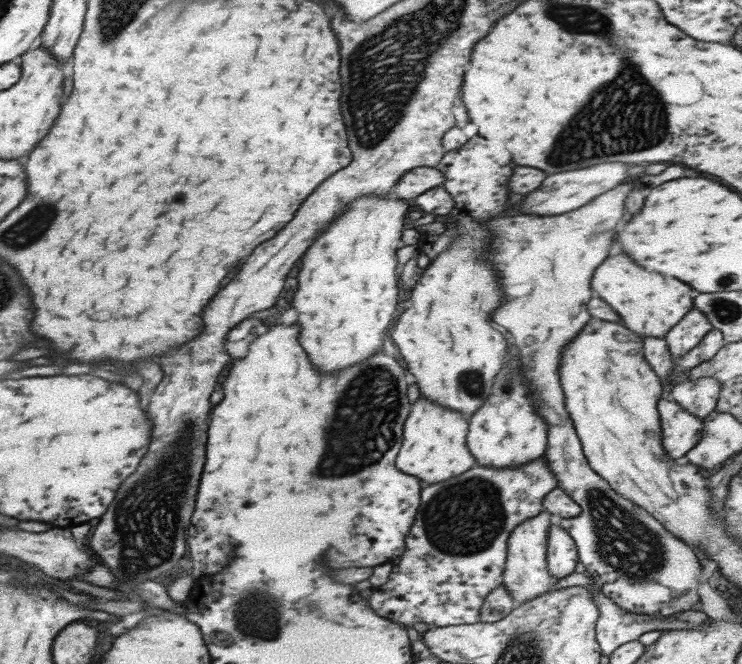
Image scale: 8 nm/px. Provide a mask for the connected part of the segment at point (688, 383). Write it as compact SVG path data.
M697 378L697 380L685 380L675 384L669 390L669 396L673 402L683 406L687 412L705 418L711 412L717 410L717 400L723 384L715 378Z

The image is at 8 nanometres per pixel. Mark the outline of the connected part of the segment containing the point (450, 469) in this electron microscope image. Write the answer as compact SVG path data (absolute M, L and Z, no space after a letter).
M419 398L403 424L403 442L399 448L399 454L395 456L395 468L403 474L411 474L417 480L425 484L443 482L447 478L453 478L455 474L463 474L469 470L475 460L471 458L467 446L465 446L465 432L469 430L467 420L445 408L437 408L425 398Z

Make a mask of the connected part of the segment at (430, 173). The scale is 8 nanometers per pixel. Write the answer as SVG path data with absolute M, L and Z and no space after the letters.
M415 168L415 170L405 172L397 180L397 184L391 190L391 196L397 198L397 200L417 198L419 194L423 194L423 192L435 188L435 186L441 186L443 180L445 180L443 174L435 168Z

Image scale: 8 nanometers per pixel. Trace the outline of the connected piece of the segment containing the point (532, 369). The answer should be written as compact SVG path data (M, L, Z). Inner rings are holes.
M635 182L619 184L569 214L541 218L495 216L489 220L485 218L481 228L489 234L485 242L485 260L495 266L499 278L497 286L501 288L501 302L495 314L491 314L491 320L497 328L503 326L505 332L509 332L505 336L513 340L513 350L521 360L519 374L527 384L529 400L543 422L547 422L547 446L543 454L547 470L553 472L557 488L581 506L579 516L557 522L575 540L585 576L599 594L629 614L665 620L679 612L701 610L701 600L697 596L701 566L691 548L667 534L641 506L633 506L629 500L615 494L615 490L591 470L575 424L565 410L565 392L559 382L565 346L589 320L585 304L591 296L591 274L609 254L615 226L623 210L623 198L637 186ZM537 228L545 228L543 242L537 238ZM549 230L557 230L561 236L549 242Z

